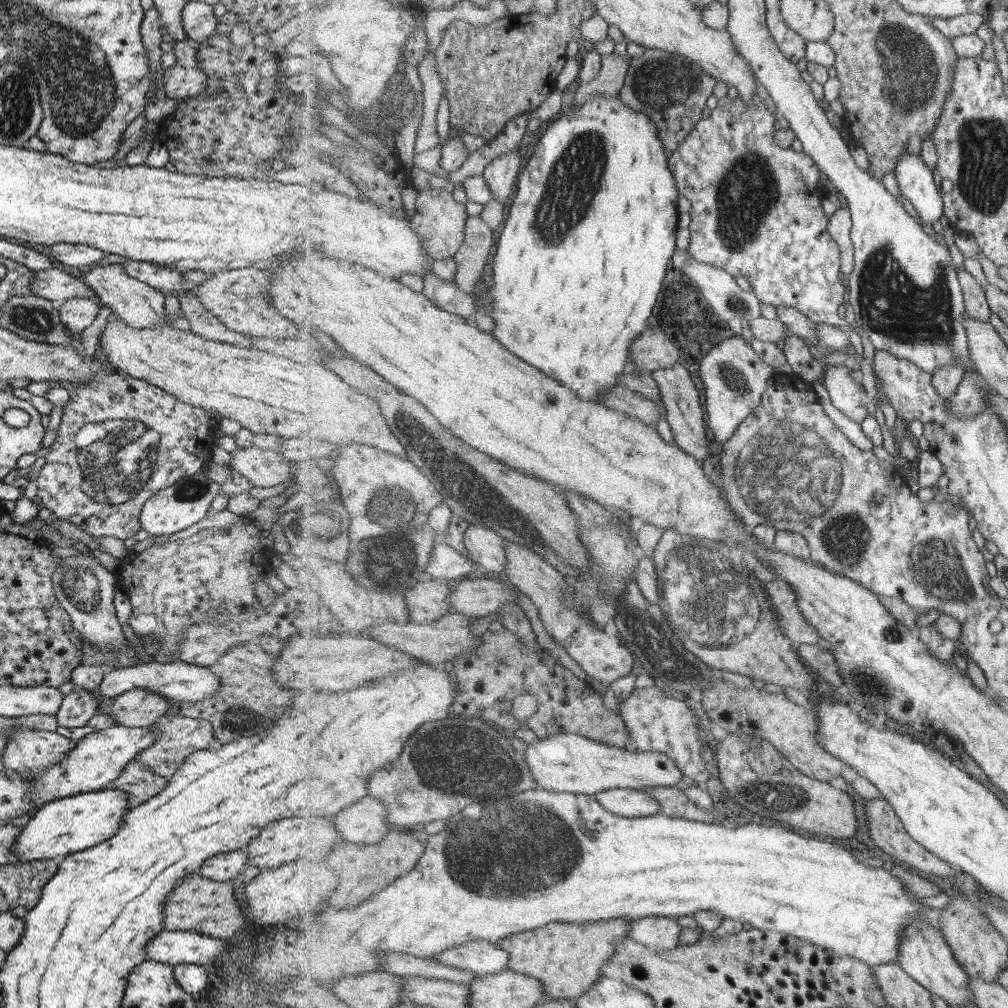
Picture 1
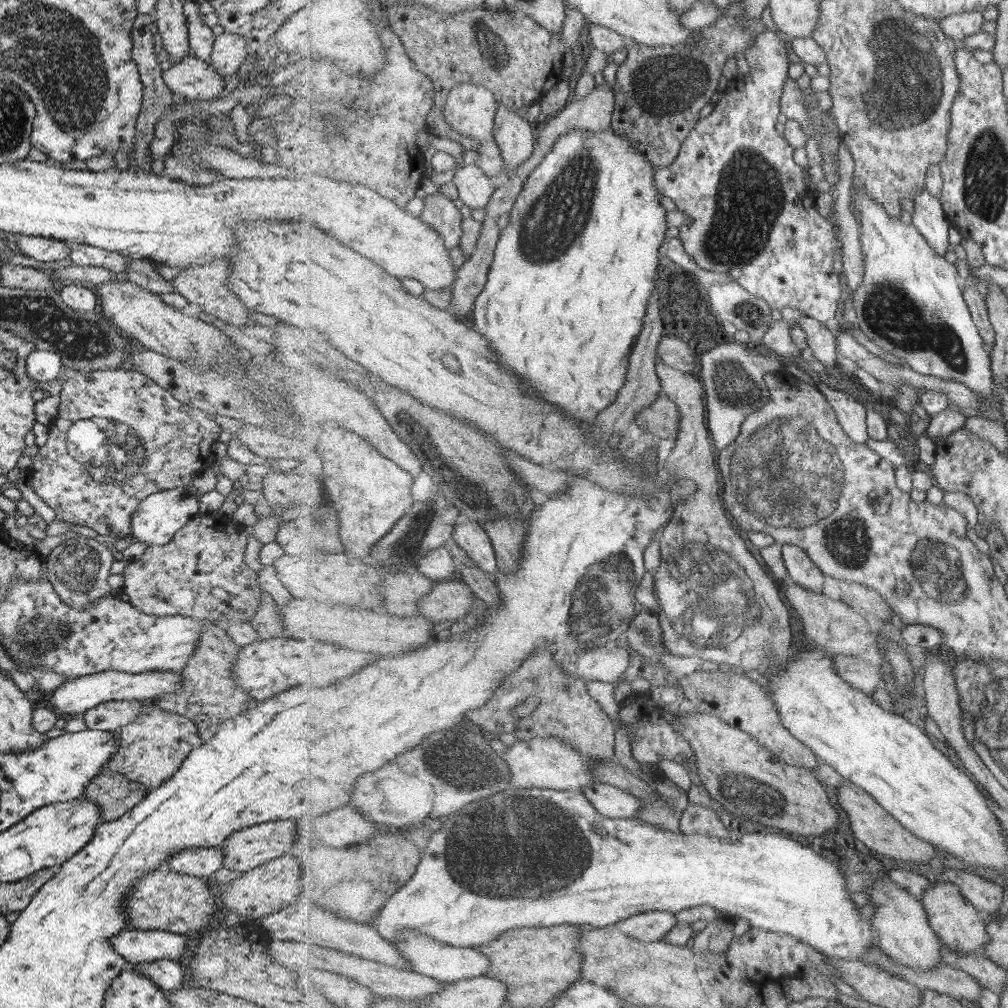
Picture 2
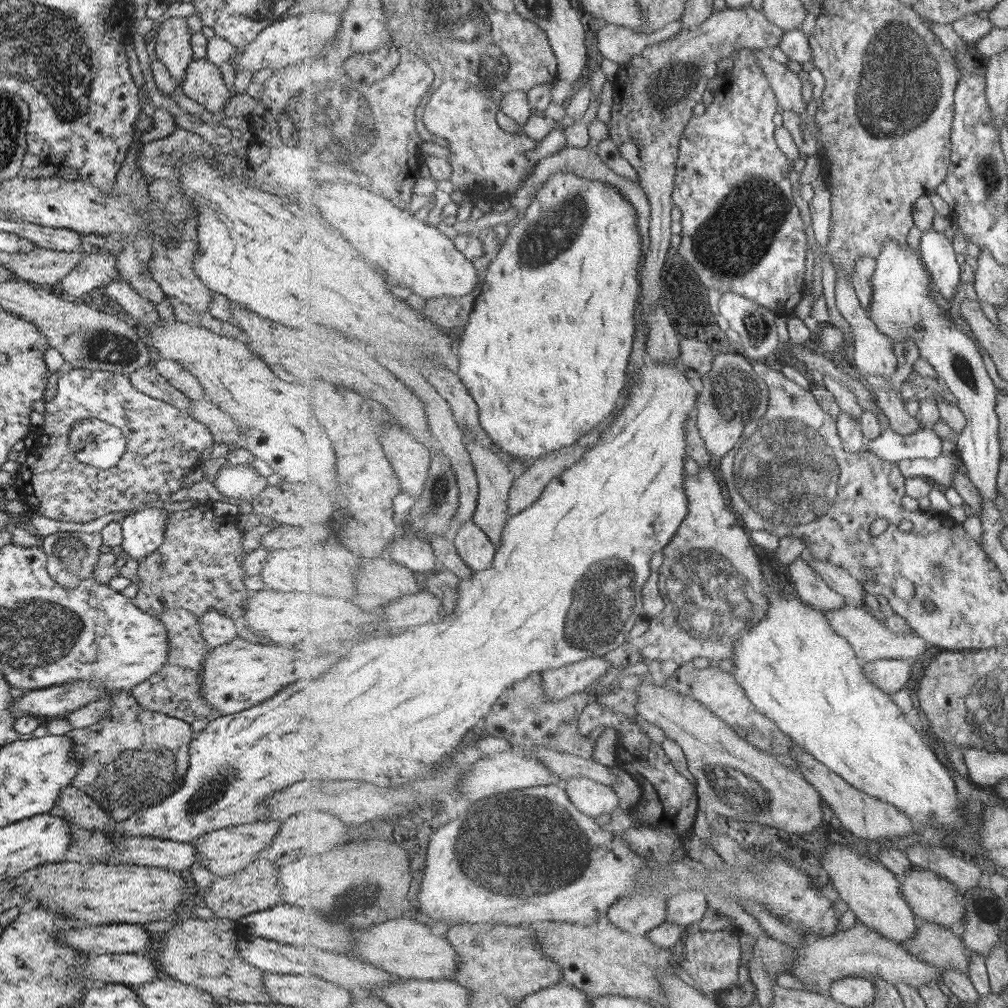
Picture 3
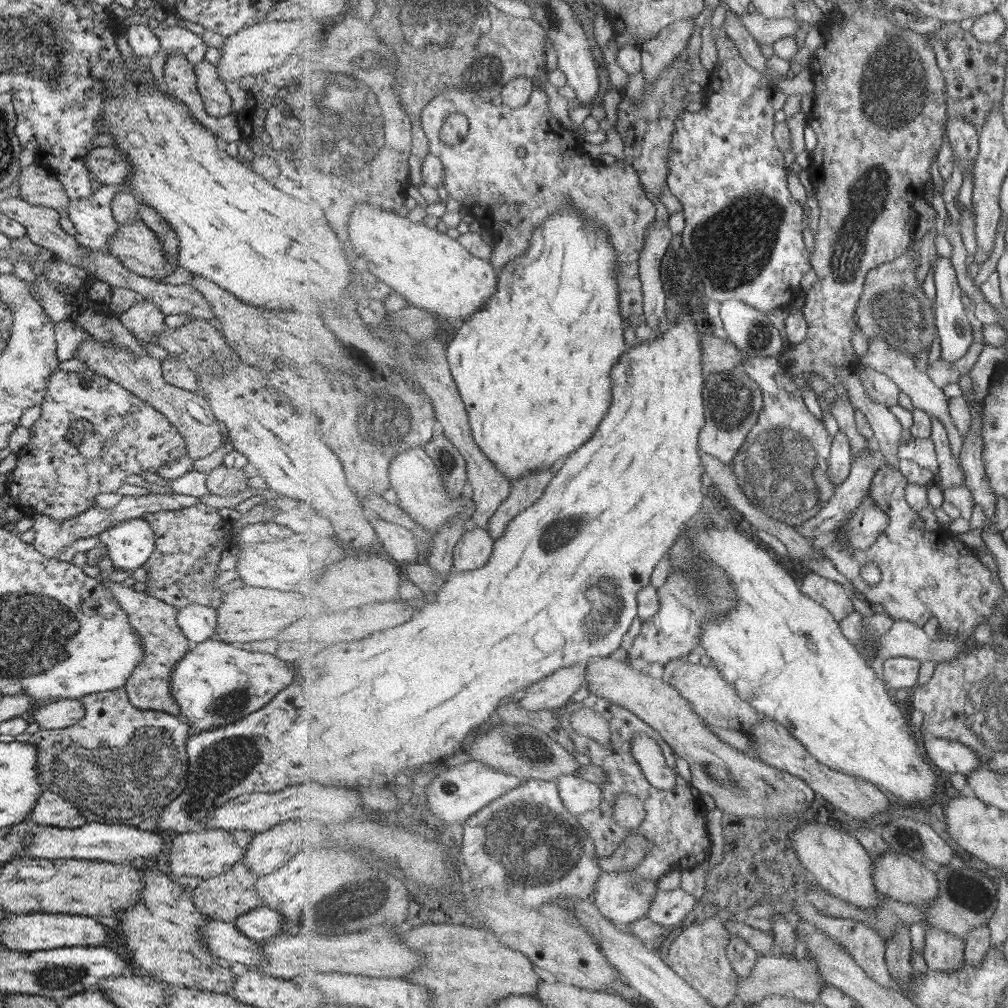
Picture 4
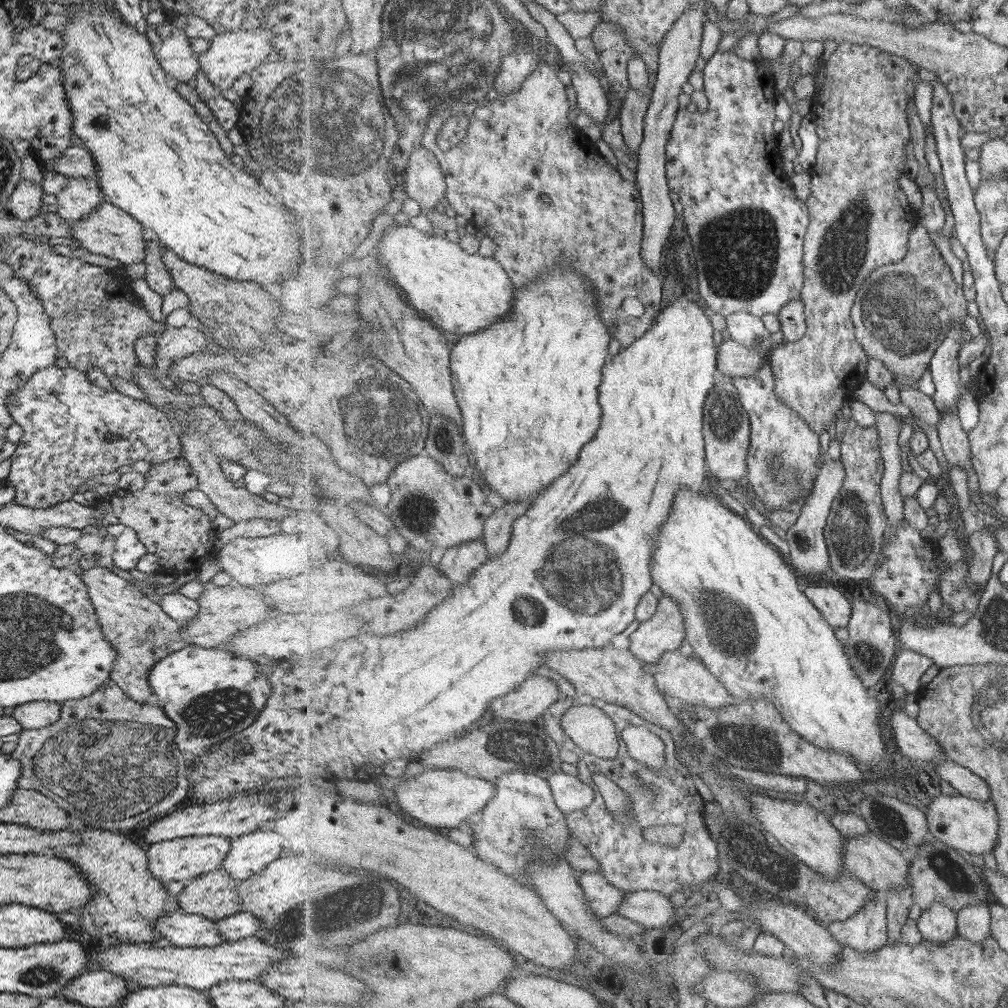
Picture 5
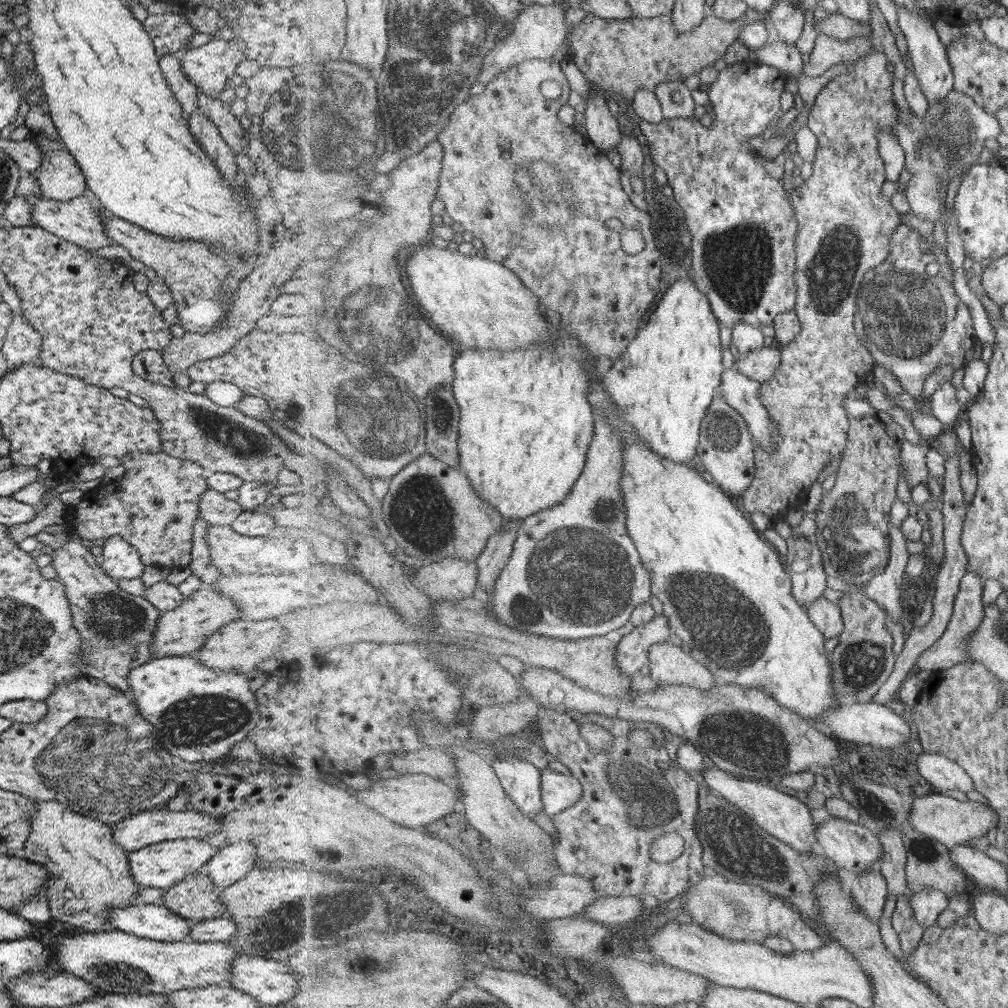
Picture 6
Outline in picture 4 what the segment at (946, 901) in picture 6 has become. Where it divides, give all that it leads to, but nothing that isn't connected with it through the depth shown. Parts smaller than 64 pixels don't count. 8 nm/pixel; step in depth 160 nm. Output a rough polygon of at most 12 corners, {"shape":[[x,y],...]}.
{"shape":[[927,927],[923,956],[929,969],[963,967],[966,941]]}

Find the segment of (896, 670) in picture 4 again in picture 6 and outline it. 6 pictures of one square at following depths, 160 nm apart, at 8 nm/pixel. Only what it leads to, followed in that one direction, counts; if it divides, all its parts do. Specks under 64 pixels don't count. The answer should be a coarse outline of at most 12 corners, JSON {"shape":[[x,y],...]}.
{"shape":[[962,578],[944,635],[922,652],[912,675],[965,661],[970,636],[981,626],[985,582]]}

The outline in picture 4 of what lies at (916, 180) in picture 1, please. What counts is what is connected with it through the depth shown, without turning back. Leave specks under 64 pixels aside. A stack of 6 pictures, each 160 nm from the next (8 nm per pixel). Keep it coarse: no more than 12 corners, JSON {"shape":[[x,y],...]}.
{"shape":[[951,258],[935,263],[940,357],[967,354],[973,332]]}

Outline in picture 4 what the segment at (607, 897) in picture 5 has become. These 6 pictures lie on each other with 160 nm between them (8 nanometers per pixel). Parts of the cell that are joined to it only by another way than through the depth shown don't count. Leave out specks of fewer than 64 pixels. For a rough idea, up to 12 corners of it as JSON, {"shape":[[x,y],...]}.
{"shape":[[603,873],[593,901],[615,924],[648,916],[657,882]]}

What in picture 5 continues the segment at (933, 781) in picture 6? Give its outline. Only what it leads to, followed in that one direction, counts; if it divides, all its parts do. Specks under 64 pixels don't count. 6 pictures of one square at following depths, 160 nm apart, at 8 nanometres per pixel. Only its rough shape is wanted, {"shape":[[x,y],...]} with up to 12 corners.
{"shape":[[956,761],[935,772],[963,796],[992,800],[990,784]]}

